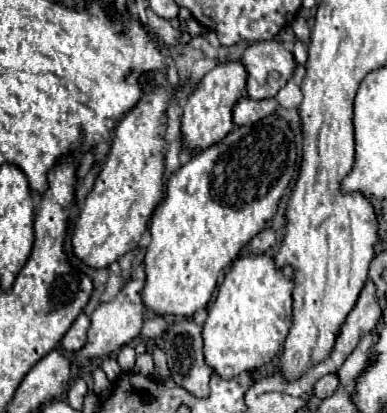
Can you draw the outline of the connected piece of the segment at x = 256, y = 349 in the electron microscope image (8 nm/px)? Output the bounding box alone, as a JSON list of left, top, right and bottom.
[204,256,294,380]

